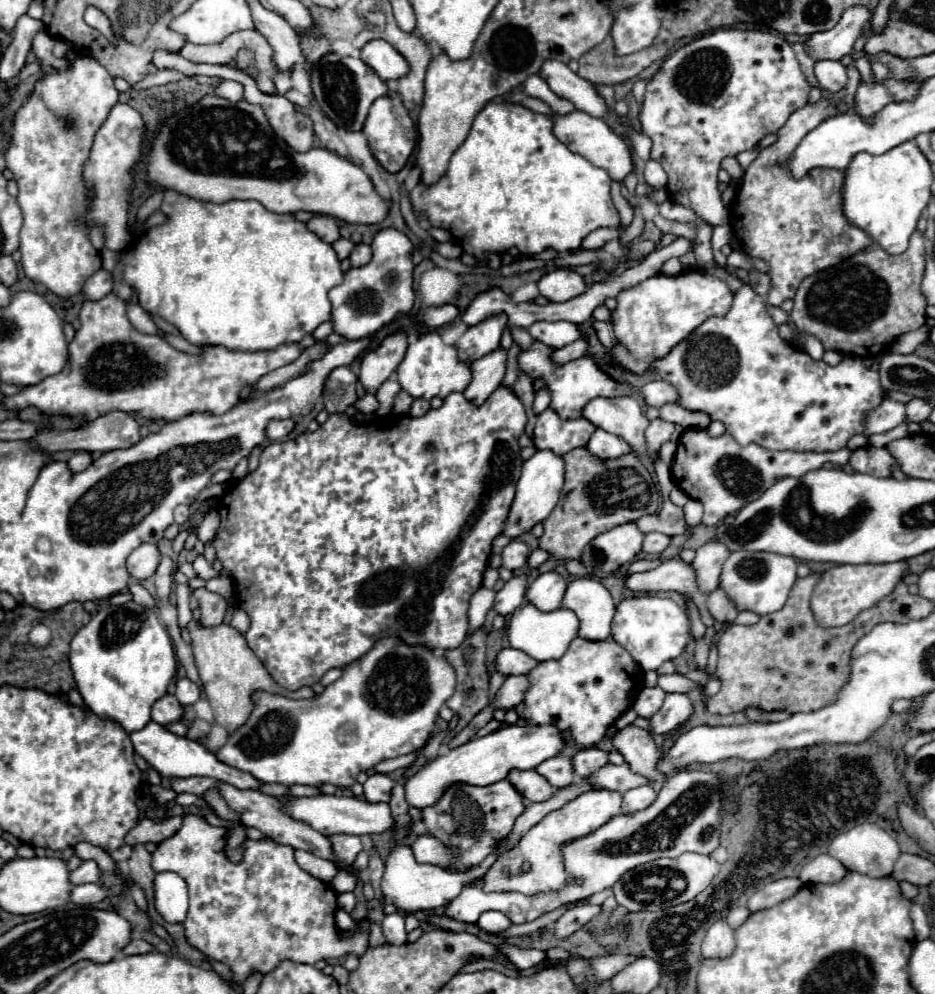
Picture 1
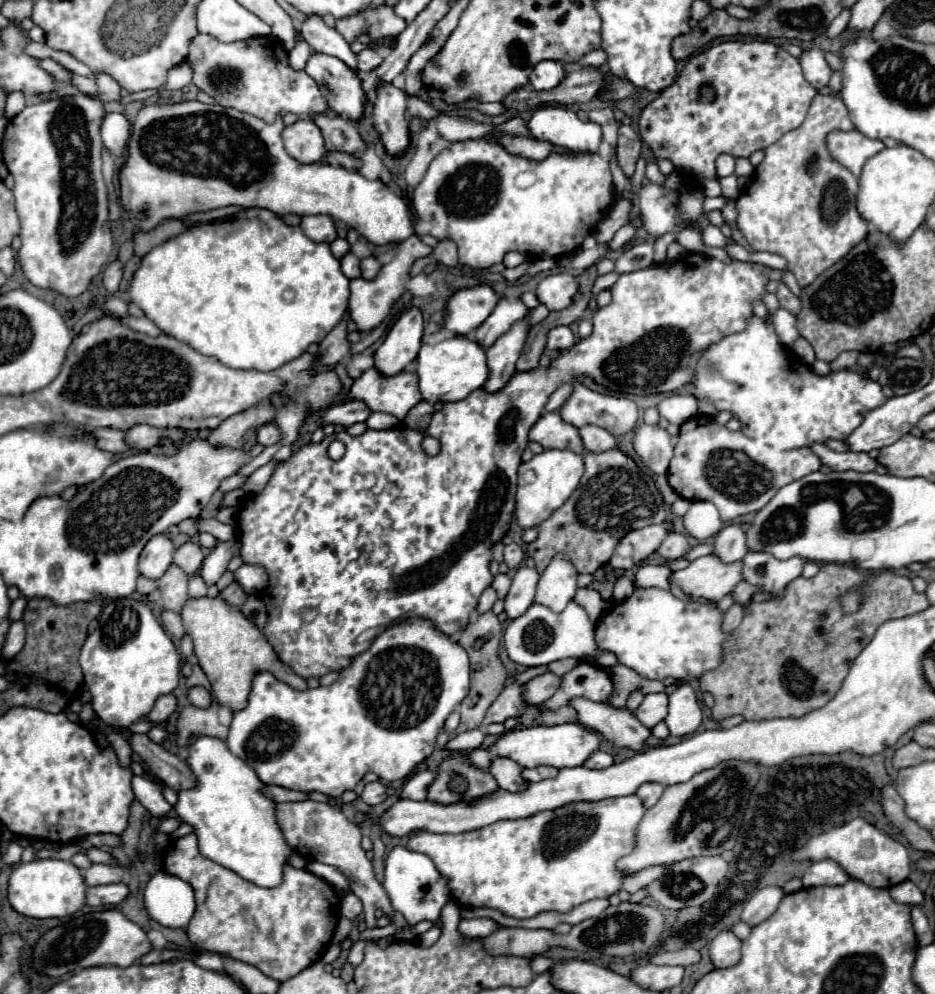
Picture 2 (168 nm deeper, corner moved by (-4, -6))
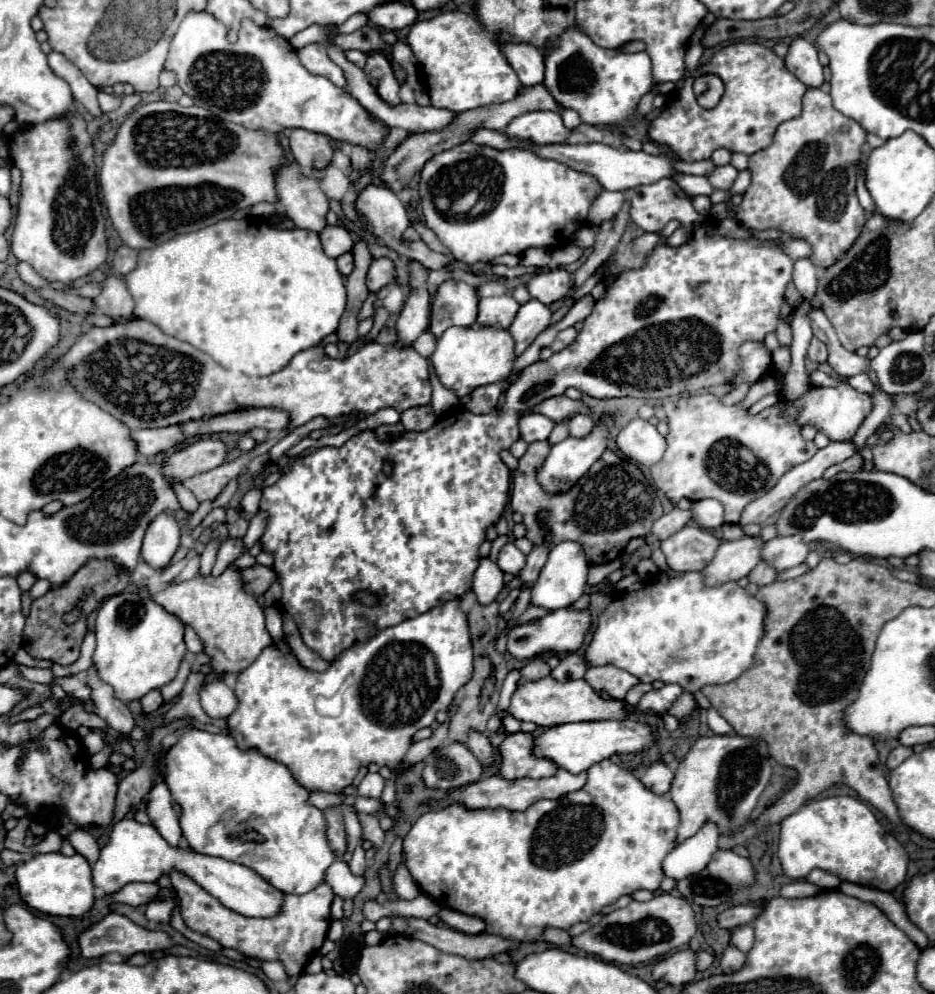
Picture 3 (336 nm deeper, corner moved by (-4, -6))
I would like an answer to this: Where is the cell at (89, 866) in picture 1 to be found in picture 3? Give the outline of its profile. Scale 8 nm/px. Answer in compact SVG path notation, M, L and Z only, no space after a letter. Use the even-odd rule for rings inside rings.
M121 819L113 825L113 833L107 843L101 847L101 855L93 865L93 885L111 895L119 891L127 883L133 881L157 881L163 875L171 875L173 871L183 873L193 879L199 887L219 899L227 909L233 909L247 917L273 917L283 907L283 891L275 889L269 881L261 879L253 869L211 855L201 855L191 847L173 847L169 845L153 825L141 825L135 819Z

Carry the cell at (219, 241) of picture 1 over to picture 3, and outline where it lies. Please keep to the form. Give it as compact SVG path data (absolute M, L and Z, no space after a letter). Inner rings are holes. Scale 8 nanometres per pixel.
M247 217L241 221L225 219L221 223L193 231L189 235L175 235L173 239L169 239L169 243L161 243L161 247L151 247L149 251L139 251L139 265L135 271L131 271L125 277L125 283L129 287L129 293L135 299L135 317L147 319L147 321L155 323L157 327L161 327L161 331L165 331L167 335L173 335L185 343L191 343L193 347L197 347L199 351L203 351L211 359L215 359L221 367L241 371L247 375L271 375L271 373L283 369L295 353L309 349L309 347L315 347L321 343L323 337L335 333L339 327L339 319L345 311L343 277L337 271L335 259L331 259L323 253L319 235L313 231L305 231L305 229L293 229L293 231L275 229L267 221L261 221L255 217Z

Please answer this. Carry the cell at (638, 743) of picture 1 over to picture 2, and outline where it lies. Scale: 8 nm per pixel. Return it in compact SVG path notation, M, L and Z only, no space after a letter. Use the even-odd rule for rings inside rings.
M575 699L573 707L579 713L579 723L597 729L615 747L641 751L651 731L637 721L637 717L621 707L609 707L603 703L593 703L589 699Z

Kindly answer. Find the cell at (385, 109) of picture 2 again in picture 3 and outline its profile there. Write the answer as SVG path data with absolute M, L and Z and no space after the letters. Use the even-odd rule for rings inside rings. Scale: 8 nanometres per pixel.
M381 51L367 53L367 65L363 67L369 83L379 91L379 95L389 103L397 105L399 101L399 83L393 75L389 59Z

